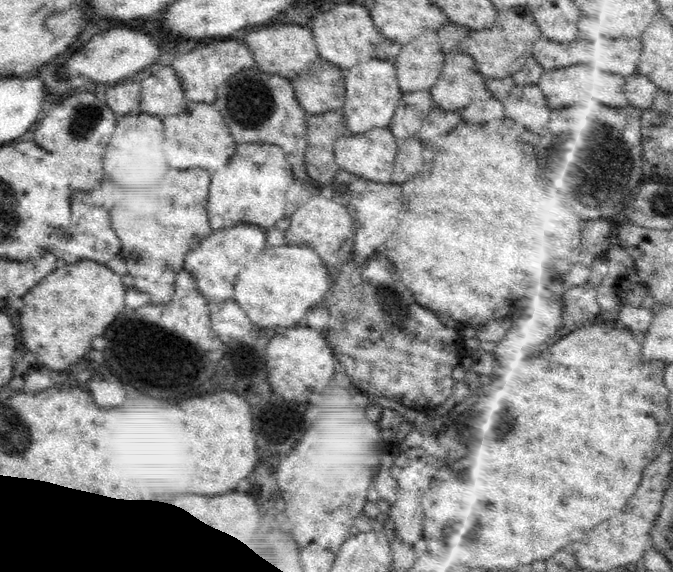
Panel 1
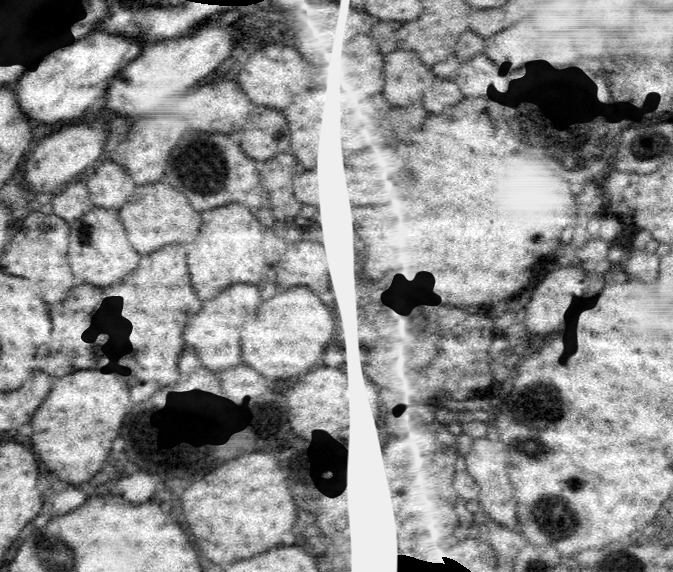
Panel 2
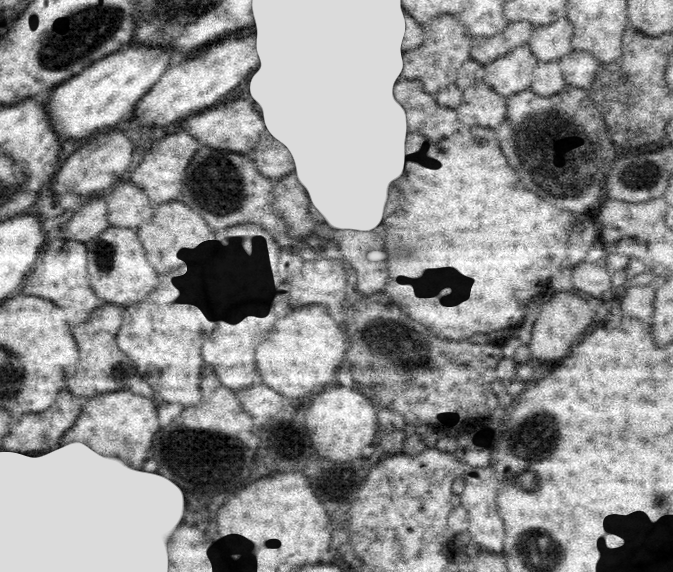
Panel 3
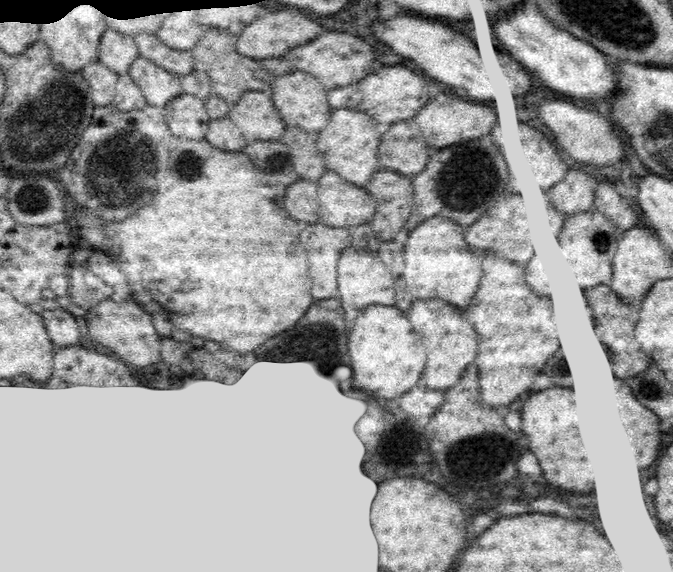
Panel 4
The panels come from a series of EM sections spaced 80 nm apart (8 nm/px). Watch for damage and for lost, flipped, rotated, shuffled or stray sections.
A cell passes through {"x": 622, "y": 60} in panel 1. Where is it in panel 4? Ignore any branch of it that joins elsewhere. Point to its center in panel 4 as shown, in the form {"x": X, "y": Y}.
{"x": 116, "y": 51}

